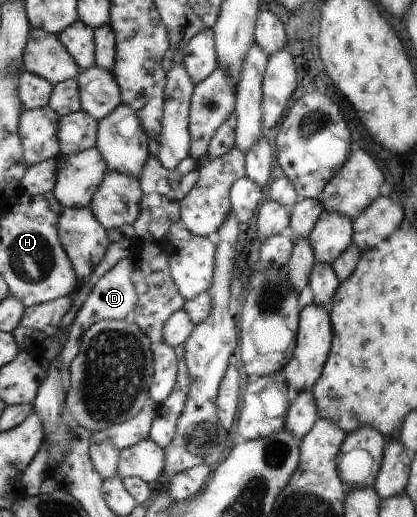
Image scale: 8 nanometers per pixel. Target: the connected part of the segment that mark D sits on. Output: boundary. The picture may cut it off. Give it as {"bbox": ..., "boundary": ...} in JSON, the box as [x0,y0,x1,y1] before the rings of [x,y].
{"bbox":[61,257,137,378],"boundary":[[[132,257],[123,259],[110,270],[100,281],[95,285],[89,295],[88,300],[84,303],[79,311],[75,322],[72,324],[72,329],[67,337],[67,343],[64,345],[61,353],[63,358],[63,371],[69,378],[71,376],[71,368],[73,362],[78,358],[82,352],[84,337],[88,331],[95,325],[105,320],[119,320],[123,321],[137,309],[137,286],[135,285],[135,262]]]}

